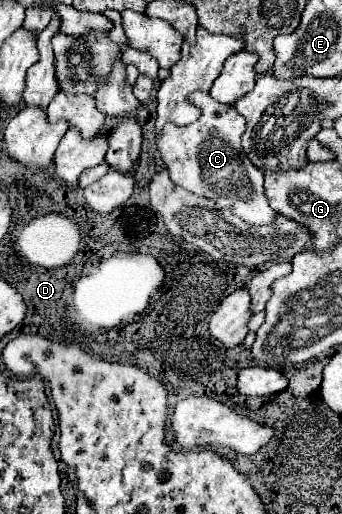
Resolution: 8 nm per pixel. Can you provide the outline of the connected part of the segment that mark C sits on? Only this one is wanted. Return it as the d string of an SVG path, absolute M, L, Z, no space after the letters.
M195 91L188 96L188 100L201 110L198 121L194 121L192 125L174 125L174 123L166 123L164 131L160 131L160 137L156 141L158 145L158 153L172 177L172 181L180 187L184 187L190 193L196 195L204 195L208 199L214 199L216 205L220 209L230 207L234 211L234 215L238 215L240 219L244 219L250 225L270 225L276 219L276 211L270 209L268 199L264 195L264 175L260 169L256 169L252 165L252 161L246 159L246 153L240 149L240 137L246 129L246 119L231 107L231 105L220 104L212 99L209 93Z

